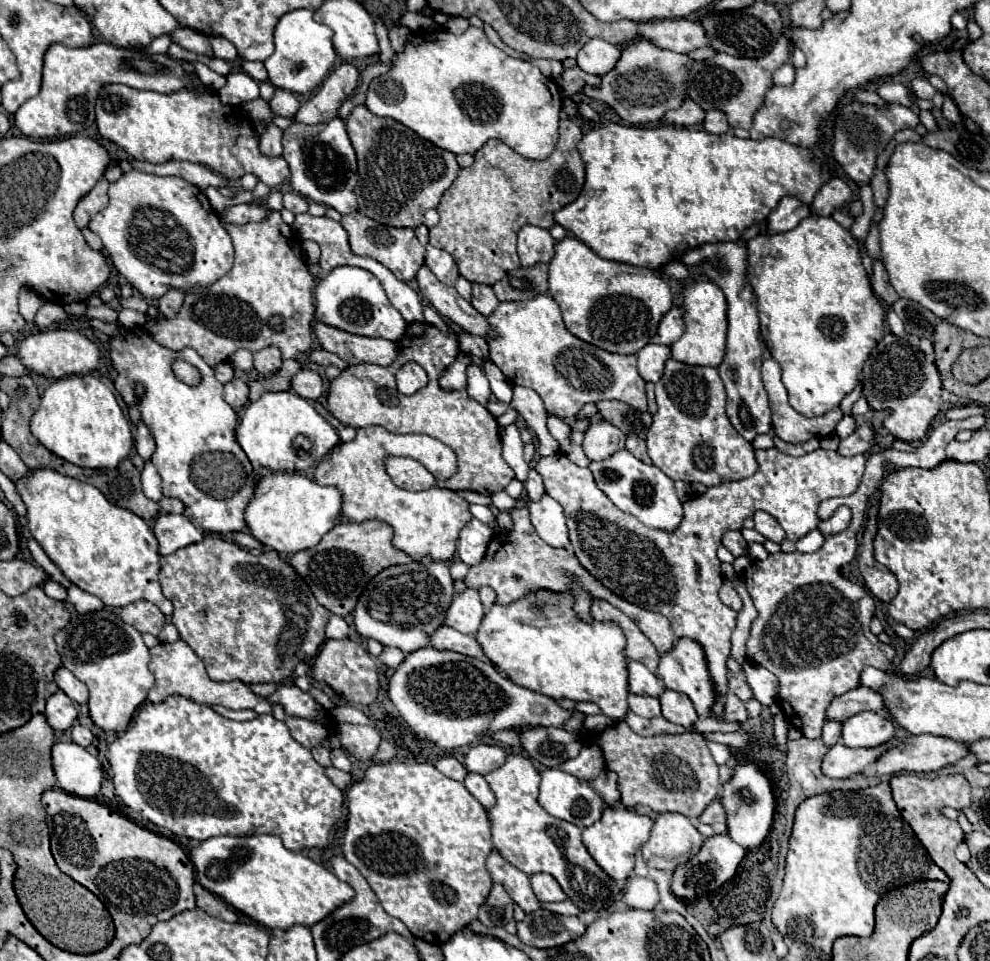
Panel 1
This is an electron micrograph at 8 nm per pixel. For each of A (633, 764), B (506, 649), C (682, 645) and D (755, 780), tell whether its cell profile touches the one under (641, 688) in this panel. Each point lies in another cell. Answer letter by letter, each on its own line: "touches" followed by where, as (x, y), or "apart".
A: apart
B: touches (627, 677)
C: touches (663, 682)
D: apart

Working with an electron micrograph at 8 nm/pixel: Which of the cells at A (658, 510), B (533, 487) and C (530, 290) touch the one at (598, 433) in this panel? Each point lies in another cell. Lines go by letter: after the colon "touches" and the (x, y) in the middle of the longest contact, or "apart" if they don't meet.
A: touches (609, 456)
B: apart
C: apart

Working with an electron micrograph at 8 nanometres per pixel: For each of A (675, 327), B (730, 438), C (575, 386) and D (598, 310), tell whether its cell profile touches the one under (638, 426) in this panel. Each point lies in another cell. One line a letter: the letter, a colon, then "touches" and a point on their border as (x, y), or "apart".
A: apart
B: touches (650, 427)
C: touches (622, 402)
D: apart

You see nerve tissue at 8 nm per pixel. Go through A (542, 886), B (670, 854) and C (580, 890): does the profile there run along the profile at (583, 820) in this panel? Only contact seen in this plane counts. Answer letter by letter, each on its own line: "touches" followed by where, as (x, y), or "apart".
A: apart
B: apart
C: touches (549, 812)

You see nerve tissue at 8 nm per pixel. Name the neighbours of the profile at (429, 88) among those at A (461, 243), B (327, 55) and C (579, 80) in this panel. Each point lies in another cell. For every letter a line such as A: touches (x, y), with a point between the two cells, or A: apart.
A: touches (518, 152)
B: apart
C: touches (559, 88)

